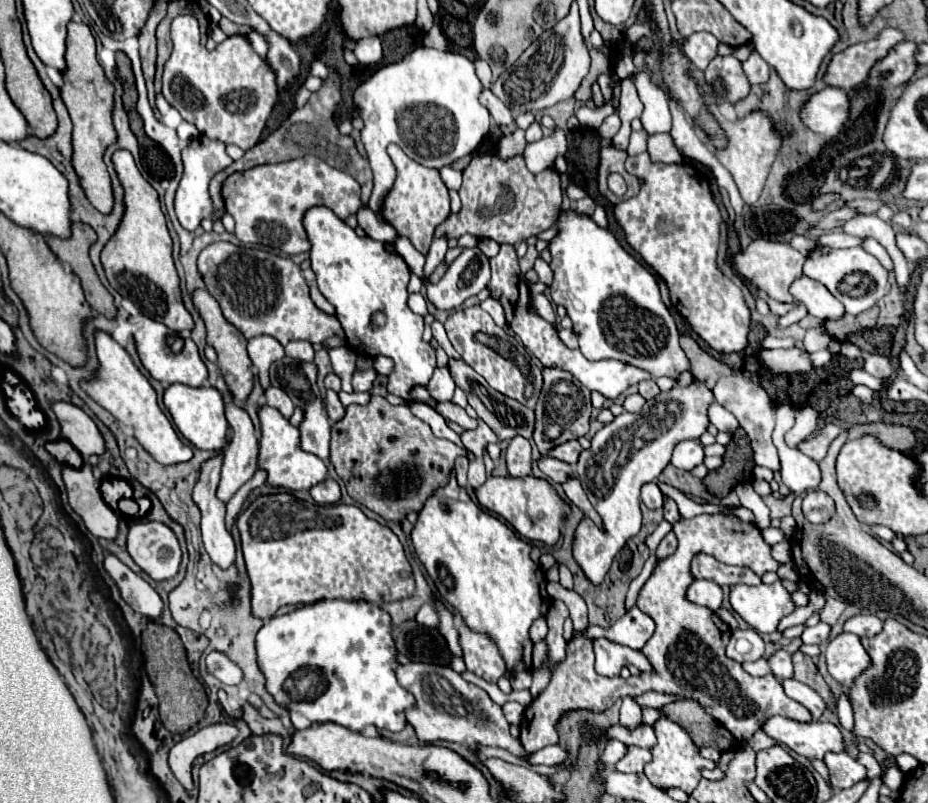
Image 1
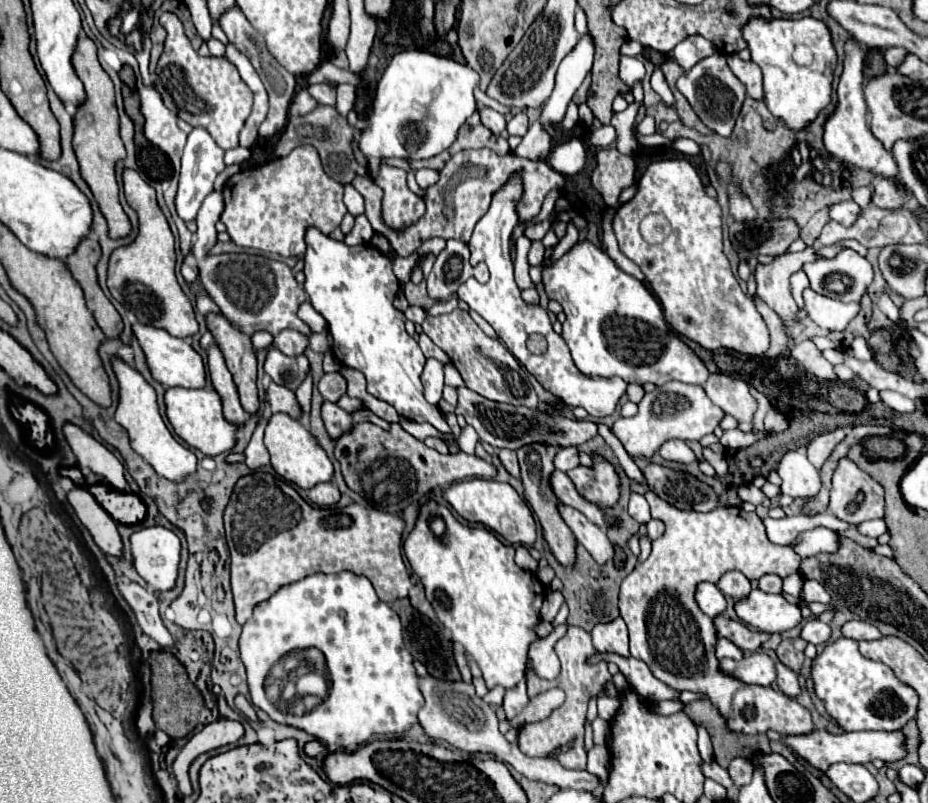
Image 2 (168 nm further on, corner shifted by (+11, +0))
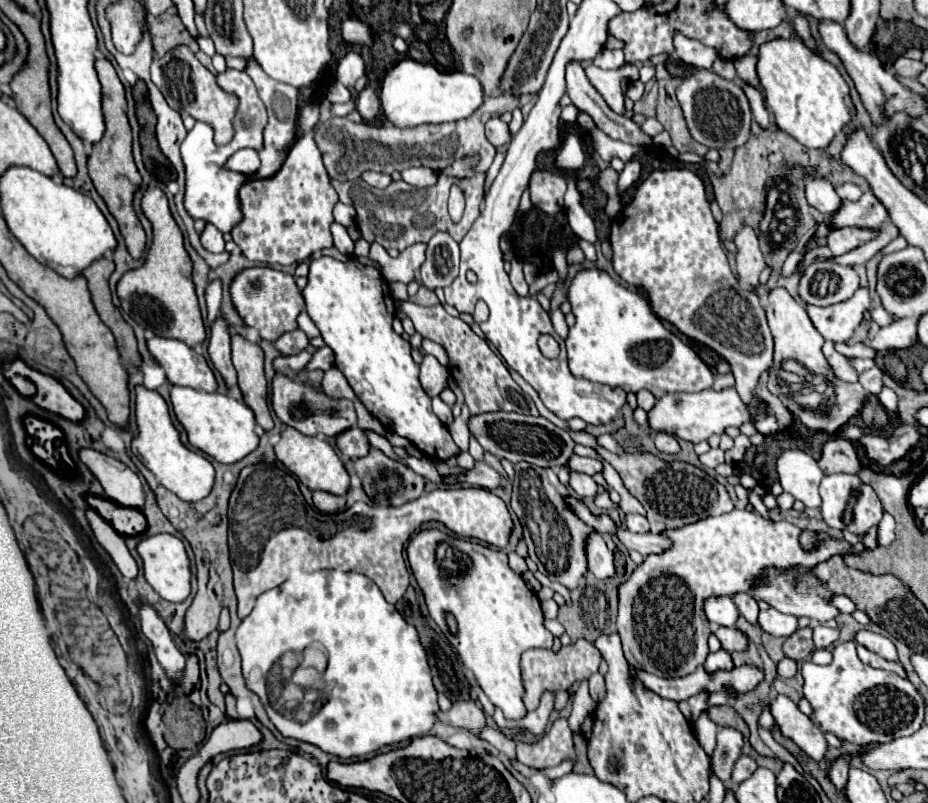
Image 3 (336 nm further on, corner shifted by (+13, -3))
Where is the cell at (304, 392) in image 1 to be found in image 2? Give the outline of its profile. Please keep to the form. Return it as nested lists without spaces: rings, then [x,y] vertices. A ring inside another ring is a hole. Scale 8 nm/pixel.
[[[270,349],[264,363],[264,371],[272,377],[274,383],[286,385],[288,389],[296,391],[308,373],[308,359],[306,355],[288,357],[278,349]]]

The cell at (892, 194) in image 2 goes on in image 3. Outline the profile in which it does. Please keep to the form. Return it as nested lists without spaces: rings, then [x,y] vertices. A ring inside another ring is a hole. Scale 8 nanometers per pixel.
[[[866,190],[858,202],[844,202],[842,208],[828,220],[834,224],[834,228],[878,228],[888,220],[888,210],[884,204],[880,204],[880,200],[876,200],[872,190]]]

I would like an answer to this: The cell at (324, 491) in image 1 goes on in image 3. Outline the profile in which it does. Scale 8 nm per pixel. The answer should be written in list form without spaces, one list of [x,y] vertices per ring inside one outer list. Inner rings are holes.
[[[314,491],[312,500],[314,500],[314,507],[318,508],[320,512],[326,512],[326,514],[344,510],[344,506],[346,506],[344,496],[336,496],[336,494],[330,494],[330,492]]]

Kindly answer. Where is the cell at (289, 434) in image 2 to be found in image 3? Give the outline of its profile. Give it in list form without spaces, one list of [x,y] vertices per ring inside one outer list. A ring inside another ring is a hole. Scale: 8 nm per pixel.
[[[286,428],[280,434],[280,442],[274,446],[276,458],[292,472],[298,476],[298,480],[308,486],[312,492],[314,490],[324,490],[330,494],[346,494],[348,484],[350,484],[350,474],[346,472],[344,464],[332,450],[332,446],[326,442],[322,436],[304,436],[302,432],[296,432],[296,428]]]

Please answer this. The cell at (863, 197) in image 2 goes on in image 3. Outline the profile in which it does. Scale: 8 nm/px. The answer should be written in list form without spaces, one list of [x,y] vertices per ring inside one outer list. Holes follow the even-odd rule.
[[[842,184],[842,186],[836,188],[836,194],[838,194],[842,200],[856,202],[856,200],[862,196],[862,190],[860,190],[856,184]]]

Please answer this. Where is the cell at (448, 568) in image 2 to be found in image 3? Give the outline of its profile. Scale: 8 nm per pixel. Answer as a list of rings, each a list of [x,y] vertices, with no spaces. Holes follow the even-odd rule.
[[[436,528],[418,532],[418,536],[410,540],[406,554],[412,574],[426,598],[430,616],[456,648],[464,666],[474,672],[480,688],[508,720],[524,718],[526,708],[522,702],[524,688],[520,680],[520,654],[530,648],[552,648],[554,640],[554,636],[544,628],[544,614],[538,596],[526,586],[520,574],[512,572],[508,556],[502,550],[458,540]],[[440,544],[452,548],[452,570],[438,562],[436,548]],[[446,614],[456,618],[456,634],[448,630]]]

